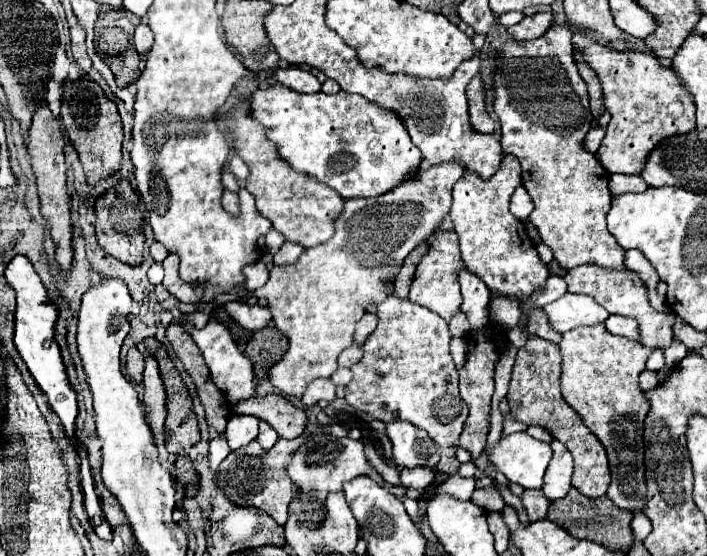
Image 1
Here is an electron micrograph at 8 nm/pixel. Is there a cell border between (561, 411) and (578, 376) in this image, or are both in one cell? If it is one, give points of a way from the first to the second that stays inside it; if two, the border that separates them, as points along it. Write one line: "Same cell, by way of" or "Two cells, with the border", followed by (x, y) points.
Two cells, with the border (559, 345), (561, 353), (561, 394), (567, 401), (567, 404), (577, 411), (585, 426), (589, 428), (603, 445), (607, 453), (610, 475)

